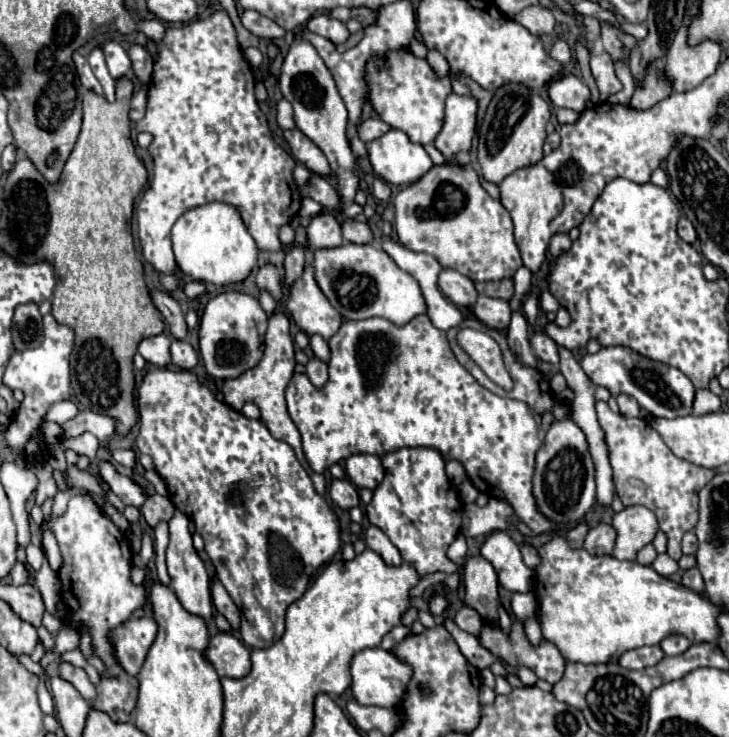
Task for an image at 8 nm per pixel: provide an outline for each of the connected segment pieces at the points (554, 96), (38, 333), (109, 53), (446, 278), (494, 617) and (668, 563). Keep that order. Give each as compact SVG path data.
M562 74L548 84L548 96L556 108L572 108L582 112L586 100L590 98L590 90L578 76Z
M22 304L14 312L14 324L12 324L12 336L14 336L14 348L36 348L44 340L44 326L42 326L42 314L38 310L38 304Z
M114 40L106 42L104 44L104 54L106 54L106 64L108 64L108 70L110 70L112 78L122 78L122 76L130 74L132 62L130 62L126 50L118 42L114 42Z
M450 268L440 272L438 286L444 292L444 296L448 296L456 306L470 306L478 296L472 280Z
M470 556L464 564L466 604L476 608L480 616L492 625L499 625L498 574L482 556Z
M658 554L656 560L652 562L652 568L654 568L660 576L670 578L670 576L678 570L678 562L674 562L668 554Z

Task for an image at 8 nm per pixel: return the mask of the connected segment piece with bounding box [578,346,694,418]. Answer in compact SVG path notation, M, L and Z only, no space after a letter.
M624 346L600 348L596 354L580 356L578 362L582 370L588 374L592 384L608 388L612 396L618 396L622 392L634 396L638 404L656 418L678 418L678 416L688 416L692 412L694 386L678 368L644 358Z

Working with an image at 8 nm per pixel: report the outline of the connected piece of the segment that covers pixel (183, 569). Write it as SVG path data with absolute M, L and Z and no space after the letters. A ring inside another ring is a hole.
M176 512L172 516L172 520L168 522L168 526L170 526L170 544L166 550L166 564L168 564L168 574L170 574L170 588L174 590L174 594L178 596L178 600L182 602L182 606L188 612L198 614L208 620L212 616L210 578L208 578L202 558L198 556L198 552L192 544L192 534L188 532L188 518L182 512Z

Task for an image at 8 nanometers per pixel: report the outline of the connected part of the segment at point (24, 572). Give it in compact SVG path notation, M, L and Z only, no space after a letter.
M16 562L10 576L12 576L12 584L16 584L16 586L26 584L28 582L28 568L22 562Z

